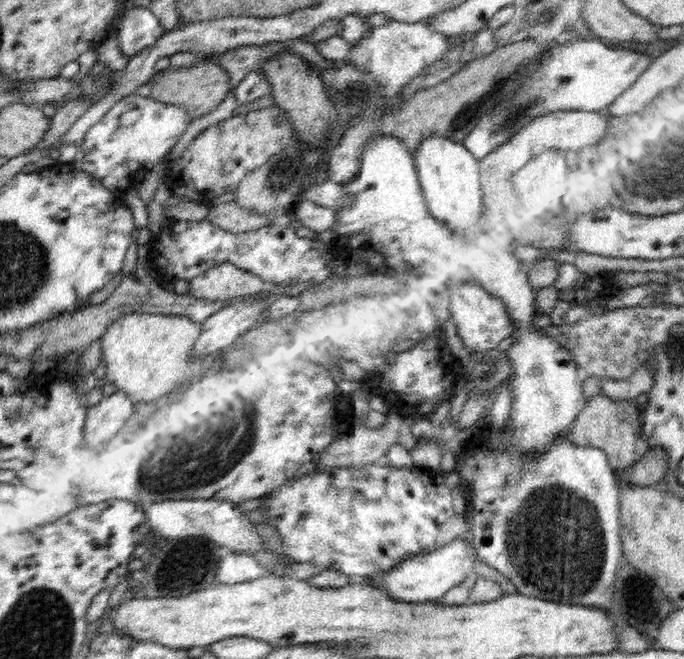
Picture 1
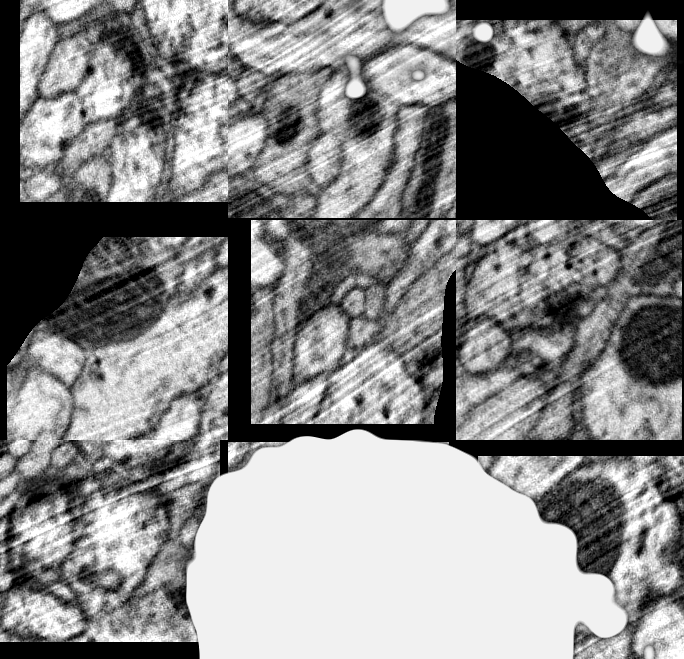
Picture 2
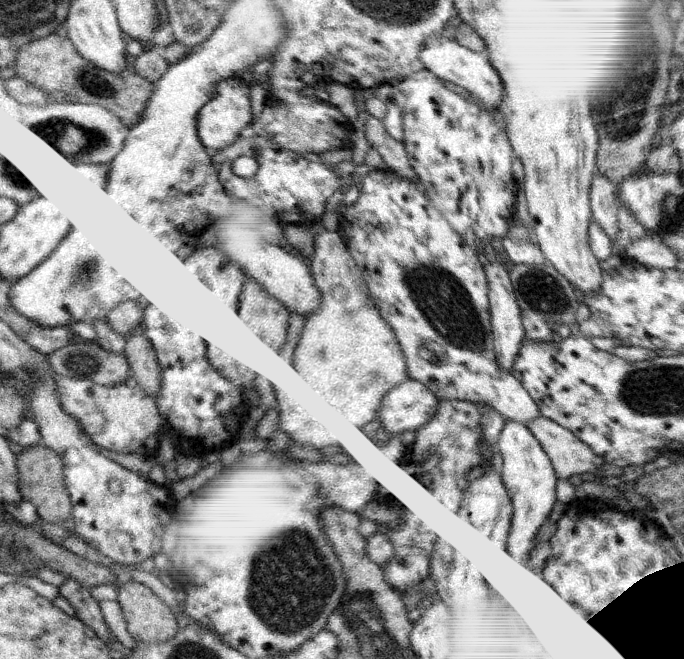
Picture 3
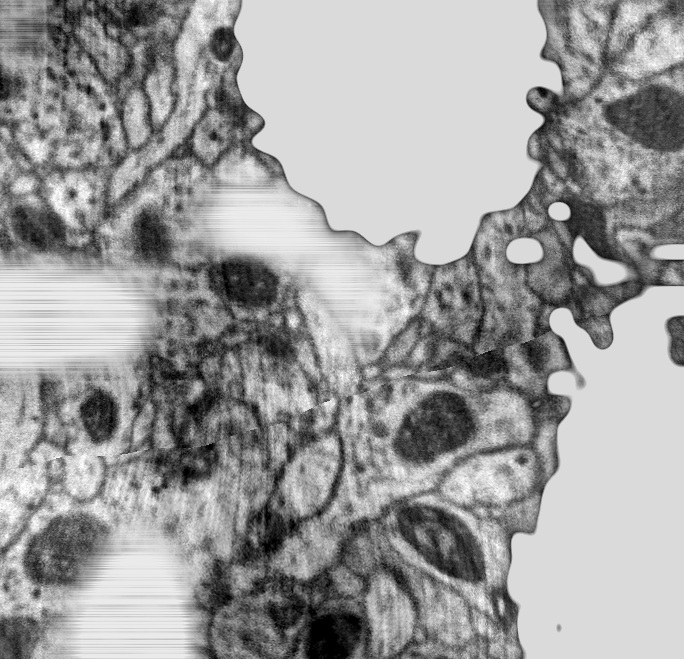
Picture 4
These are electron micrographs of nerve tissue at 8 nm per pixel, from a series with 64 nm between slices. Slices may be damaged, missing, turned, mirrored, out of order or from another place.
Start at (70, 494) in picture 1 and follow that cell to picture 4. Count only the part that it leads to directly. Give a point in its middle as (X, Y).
(113, 60)

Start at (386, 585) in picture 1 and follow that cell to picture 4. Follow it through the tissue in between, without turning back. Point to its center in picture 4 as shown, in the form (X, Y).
(84, 474)

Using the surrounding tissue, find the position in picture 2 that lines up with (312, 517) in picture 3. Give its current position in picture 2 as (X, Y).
(600, 353)

